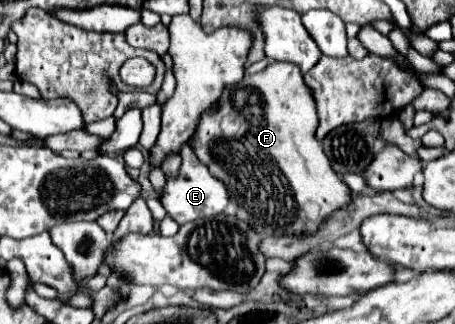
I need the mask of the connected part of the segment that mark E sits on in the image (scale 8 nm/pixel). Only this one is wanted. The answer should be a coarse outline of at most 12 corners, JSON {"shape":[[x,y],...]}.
{"shape":[[182,146],[162,204],[180,226],[222,214],[228,190]]}

